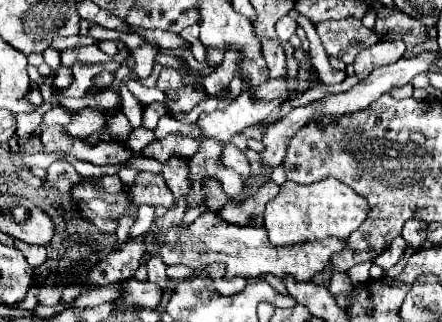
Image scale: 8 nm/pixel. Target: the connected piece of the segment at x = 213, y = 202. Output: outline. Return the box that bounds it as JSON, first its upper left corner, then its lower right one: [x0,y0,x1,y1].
[204,179,230,211]

